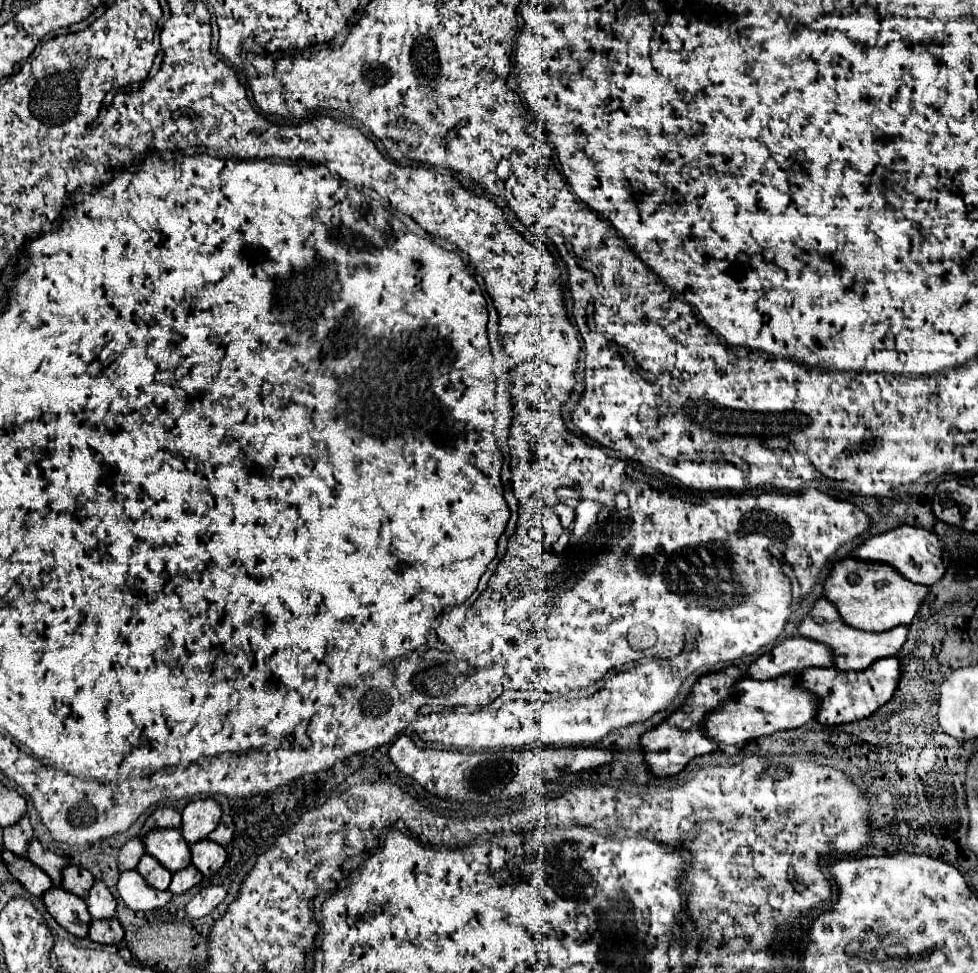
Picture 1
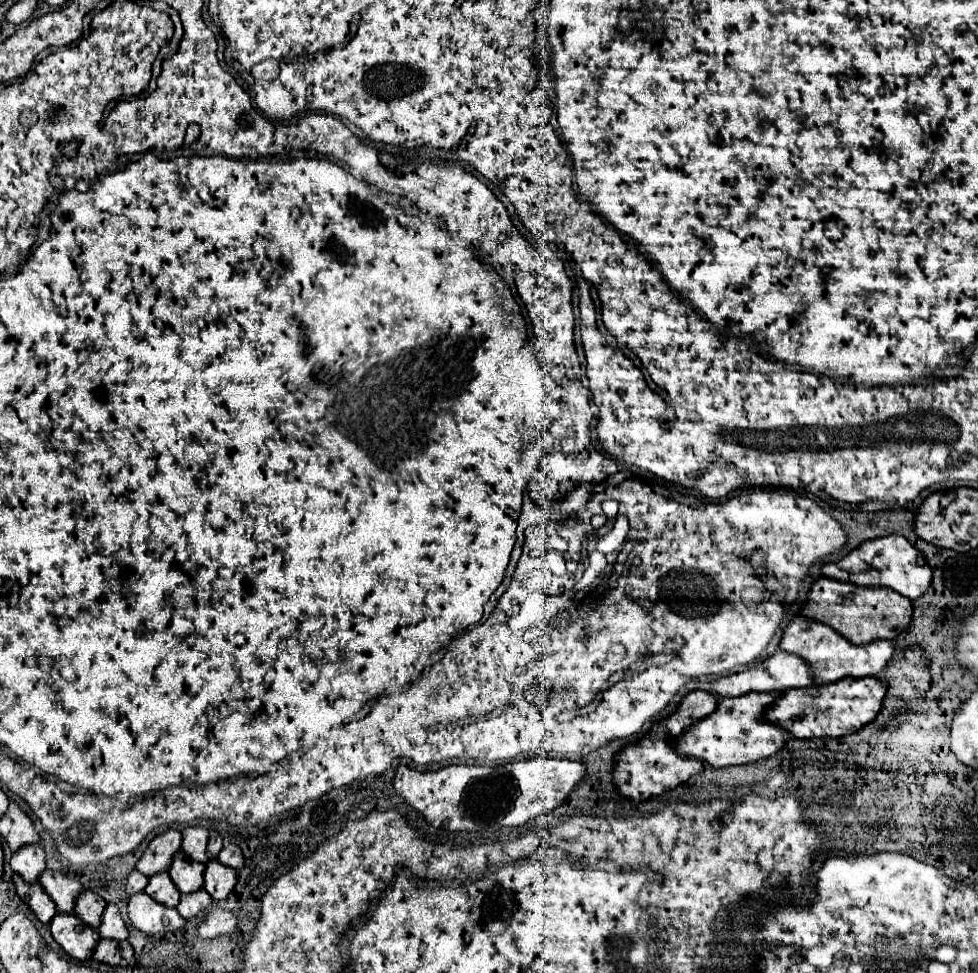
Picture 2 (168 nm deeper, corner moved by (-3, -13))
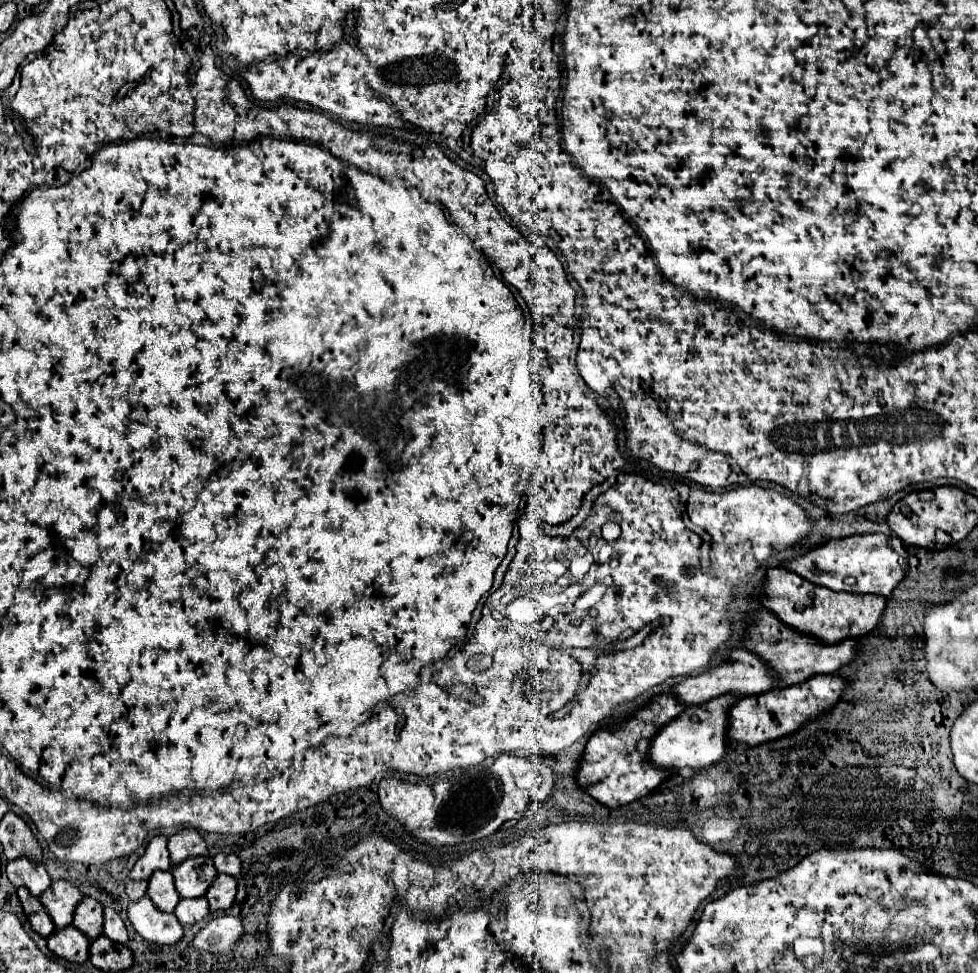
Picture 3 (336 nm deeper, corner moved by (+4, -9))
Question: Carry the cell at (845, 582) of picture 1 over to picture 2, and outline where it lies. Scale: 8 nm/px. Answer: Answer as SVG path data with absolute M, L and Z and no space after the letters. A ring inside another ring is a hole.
M821 577L811 587L801 615L823 621L825 625L843 633L845 639L849 639L853 645L865 645L877 639L895 639L899 633L903 633L911 625L913 603L889 587L861 587L855 583Z

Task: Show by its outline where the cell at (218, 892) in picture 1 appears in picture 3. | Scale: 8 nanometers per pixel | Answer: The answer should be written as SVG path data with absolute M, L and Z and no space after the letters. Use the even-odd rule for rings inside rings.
M218 915L214 917L198 935L194 937L196 949L206 949L210 953L228 953L242 939L244 927L242 921L234 915Z

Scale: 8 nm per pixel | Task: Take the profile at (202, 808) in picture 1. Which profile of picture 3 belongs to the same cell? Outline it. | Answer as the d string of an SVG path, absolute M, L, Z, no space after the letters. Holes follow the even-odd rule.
M182 829L174 833L168 839L168 851L170 851L170 867L176 867L176 863L182 863L188 857L208 855L208 847L204 839L194 829Z

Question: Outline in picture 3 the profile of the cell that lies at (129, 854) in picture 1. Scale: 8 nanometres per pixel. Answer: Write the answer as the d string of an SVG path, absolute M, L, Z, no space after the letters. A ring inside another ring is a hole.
M130 881L126 885L126 893L130 901L140 901L146 895L146 889L148 889L148 881Z

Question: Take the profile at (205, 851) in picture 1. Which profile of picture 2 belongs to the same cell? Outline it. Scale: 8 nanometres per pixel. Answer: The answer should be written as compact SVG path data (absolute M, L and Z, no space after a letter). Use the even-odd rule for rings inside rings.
M213 859L211 863L205 865L203 879L205 879L203 887L213 899L225 899L237 881L237 871Z

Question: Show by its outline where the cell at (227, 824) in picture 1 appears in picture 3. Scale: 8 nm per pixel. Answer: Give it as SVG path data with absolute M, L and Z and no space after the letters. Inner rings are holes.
M218 853L214 857L214 865L218 869L218 873L226 873L226 875L232 875L232 877L238 877L240 871L242 871L242 865L240 865L240 859L230 853L230 855L224 855L224 853Z

